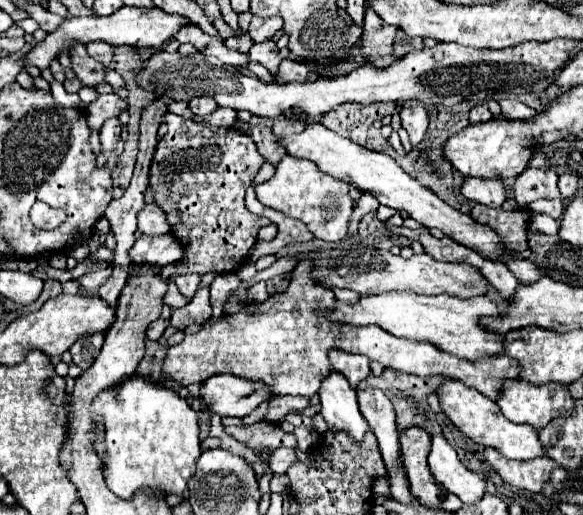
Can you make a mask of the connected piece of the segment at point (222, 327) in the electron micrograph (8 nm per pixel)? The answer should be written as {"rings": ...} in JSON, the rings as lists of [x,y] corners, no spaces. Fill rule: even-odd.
{"rings":[[[302,260],[292,272],[292,282],[286,292],[274,294],[262,304],[248,304],[242,308],[242,312],[222,316],[214,324],[204,324],[198,334],[190,334],[182,344],[168,348],[162,372],[182,386],[192,382],[200,384],[214,374],[232,374],[266,384],[272,396],[300,394],[310,398],[318,392],[322,378],[330,374],[328,350],[338,348],[344,352],[364,354],[370,360],[378,360],[386,368],[394,368],[406,374],[442,374],[446,378],[462,380],[466,386],[476,388],[490,400],[500,396],[502,380],[520,378],[518,362],[506,354],[468,362],[442,352],[434,344],[396,338],[378,326],[328,322],[316,312],[316,308],[330,308],[336,302],[336,296],[328,288],[322,288],[320,284],[316,286],[312,280],[308,280],[308,272],[312,268],[314,264],[310,260]]]}

